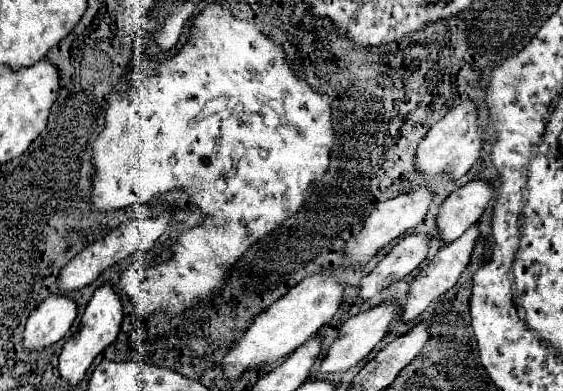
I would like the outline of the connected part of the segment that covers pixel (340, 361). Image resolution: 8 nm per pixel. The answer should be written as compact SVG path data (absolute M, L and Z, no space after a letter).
M391 301L377 305L373 309L361 311L355 317L347 319L343 325L339 325L337 337L331 343L325 359L319 365L319 373L341 373L341 371L347 371L349 367L357 365L359 361L363 361L373 351L373 347L387 335L391 321L393 321L393 303Z

